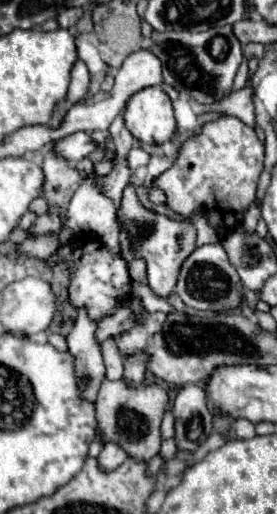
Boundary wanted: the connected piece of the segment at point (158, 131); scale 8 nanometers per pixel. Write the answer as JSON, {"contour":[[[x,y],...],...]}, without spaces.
{"contour":[[[158,85],[134,93],[128,99],[122,117],[128,131],[146,145],[164,143],[176,131],[170,97]]]}

